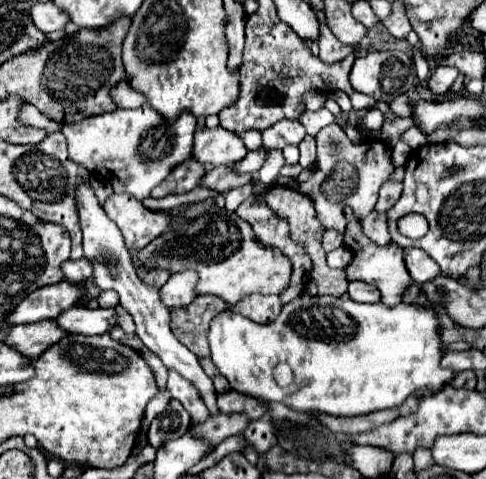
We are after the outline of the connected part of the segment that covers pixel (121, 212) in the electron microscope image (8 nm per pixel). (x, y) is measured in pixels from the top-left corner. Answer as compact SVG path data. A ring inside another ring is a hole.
M127 193L113 195L107 199L103 209L107 217L117 223L125 237L125 245L131 251L143 249L151 239L159 237L171 225L171 213L149 211L141 205L141 201Z

